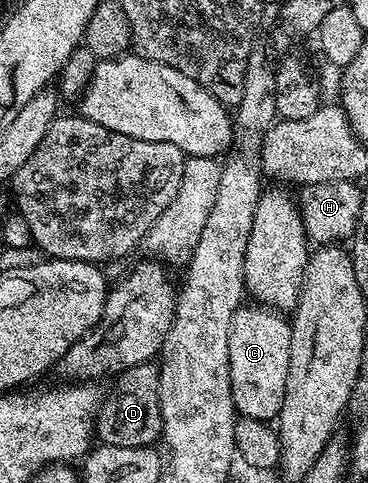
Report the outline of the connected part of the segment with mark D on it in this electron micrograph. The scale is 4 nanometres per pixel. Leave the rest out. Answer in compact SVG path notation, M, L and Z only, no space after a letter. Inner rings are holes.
M153 362L141 363L117 376L114 388L98 408L96 435L108 447L149 447L162 439L159 368Z

